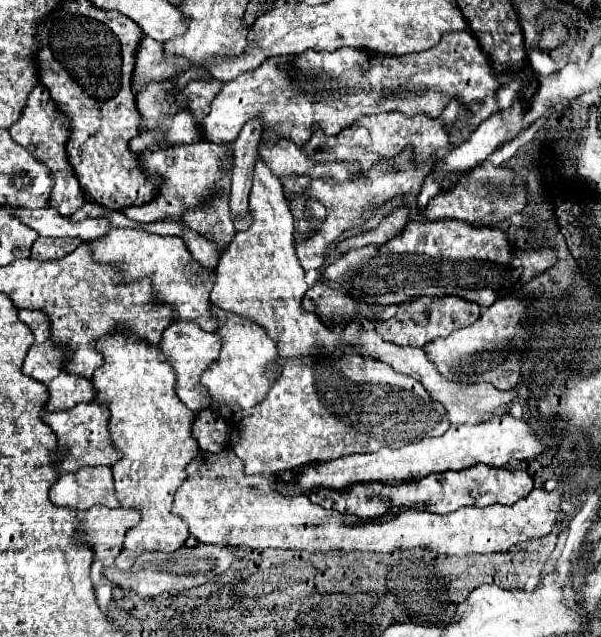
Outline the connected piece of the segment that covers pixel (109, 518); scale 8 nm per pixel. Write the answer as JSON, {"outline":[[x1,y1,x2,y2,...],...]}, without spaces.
{"outline":[[97,505,93,509,87,511,85,519,81,521,81,527,83,527,83,533,79,535,83,541,91,543,93,547,93,553,95,553,95,559,99,561,105,561,109,559,109,563,113,563,113,559,121,553,123,549,123,539,125,539,125,533,129,529,133,529,137,523,141,521,141,513,137,509,109,509,109,507,103,507,103,505]]}

